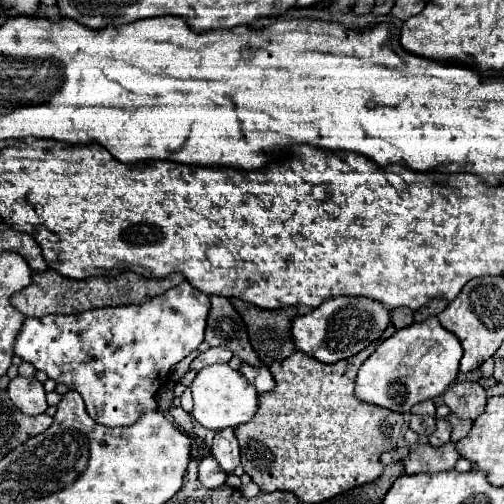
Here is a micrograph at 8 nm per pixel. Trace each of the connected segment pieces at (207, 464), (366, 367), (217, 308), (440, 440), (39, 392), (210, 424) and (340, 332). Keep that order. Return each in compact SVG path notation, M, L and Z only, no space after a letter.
M206 456L198 466L198 480L204 488L218 488L226 482L226 472L220 470L216 460L212 456Z
M438 318L410 324L386 338L360 366L356 376L356 392L362 402L376 404L394 412L410 412L422 400L442 394L458 376L462 358L460 340L442 328Z
M212 296L212 308L206 324L206 342L210 346L230 348L244 364L260 366L256 352L250 346L246 326L240 318L240 314L232 308L228 298Z
M438 418L438 424L436 424L434 434L428 436L428 444L432 444L434 448L440 448L446 442L450 442L450 424L446 420Z
M16 376L14 380L10 380L8 396L10 396L12 404L22 414L26 414L26 416L42 414L48 408L48 404L46 404L46 392L44 392L42 384L36 378Z
M214 364L202 368L192 386L192 398L194 398L194 410L192 418L212 430L222 430L222 428L234 428L242 422L248 422L250 416L256 412L258 406L258 392L254 386L236 370L232 370L228 364Z
M340 296L326 300L312 312L298 316L292 320L292 340L294 346L308 356L334 364L338 360L350 358L358 354L362 348L366 348L370 342L378 340L384 328L390 322L390 310L382 304L366 298L354 298L354 296Z

